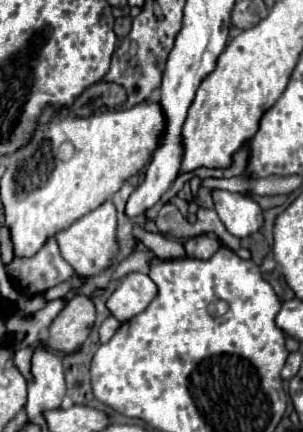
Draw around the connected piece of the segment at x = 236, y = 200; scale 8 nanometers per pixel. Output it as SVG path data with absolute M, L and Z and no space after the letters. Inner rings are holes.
M215 189L211 197L213 197L219 219L223 221L225 229L231 235L243 239L251 233L257 233L263 227L265 217L257 201L247 199L241 193L231 193L231 191L221 191L221 189Z

